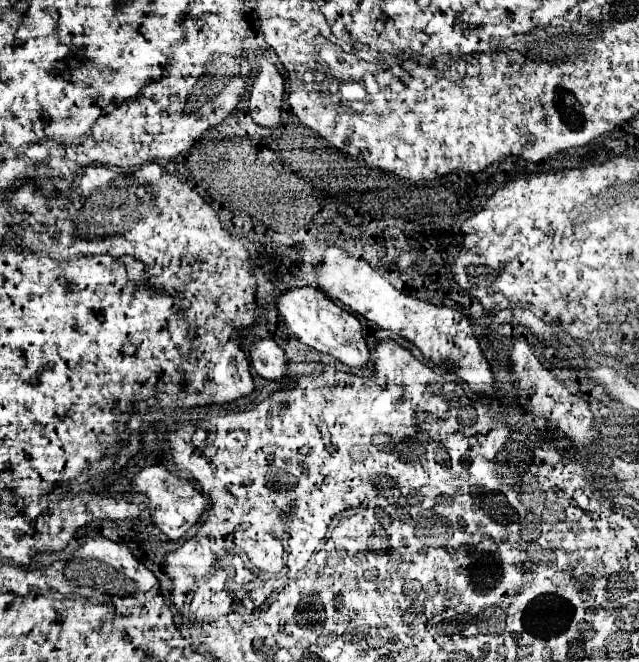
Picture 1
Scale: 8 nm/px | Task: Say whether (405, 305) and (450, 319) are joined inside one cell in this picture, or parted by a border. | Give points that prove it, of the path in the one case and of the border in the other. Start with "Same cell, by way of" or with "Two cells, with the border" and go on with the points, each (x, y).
Same cell, by way of (429, 315)

